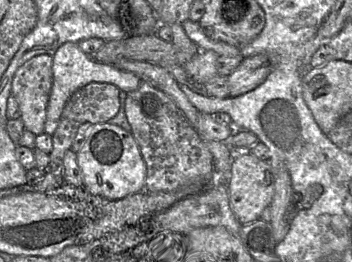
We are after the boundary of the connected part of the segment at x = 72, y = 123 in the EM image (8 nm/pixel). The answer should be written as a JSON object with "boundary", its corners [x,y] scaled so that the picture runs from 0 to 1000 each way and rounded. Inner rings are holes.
{"boundary":[[[259,313],[199,366],[176,424],[165,485],[148,515],[151,569],[139,588],[142,622],[134,653],[176,672],[182,595],[202,569],[222,489],[239,469],[267,477],[318,454],[341,416],[341,355],[344,344],[321,321]]]}

